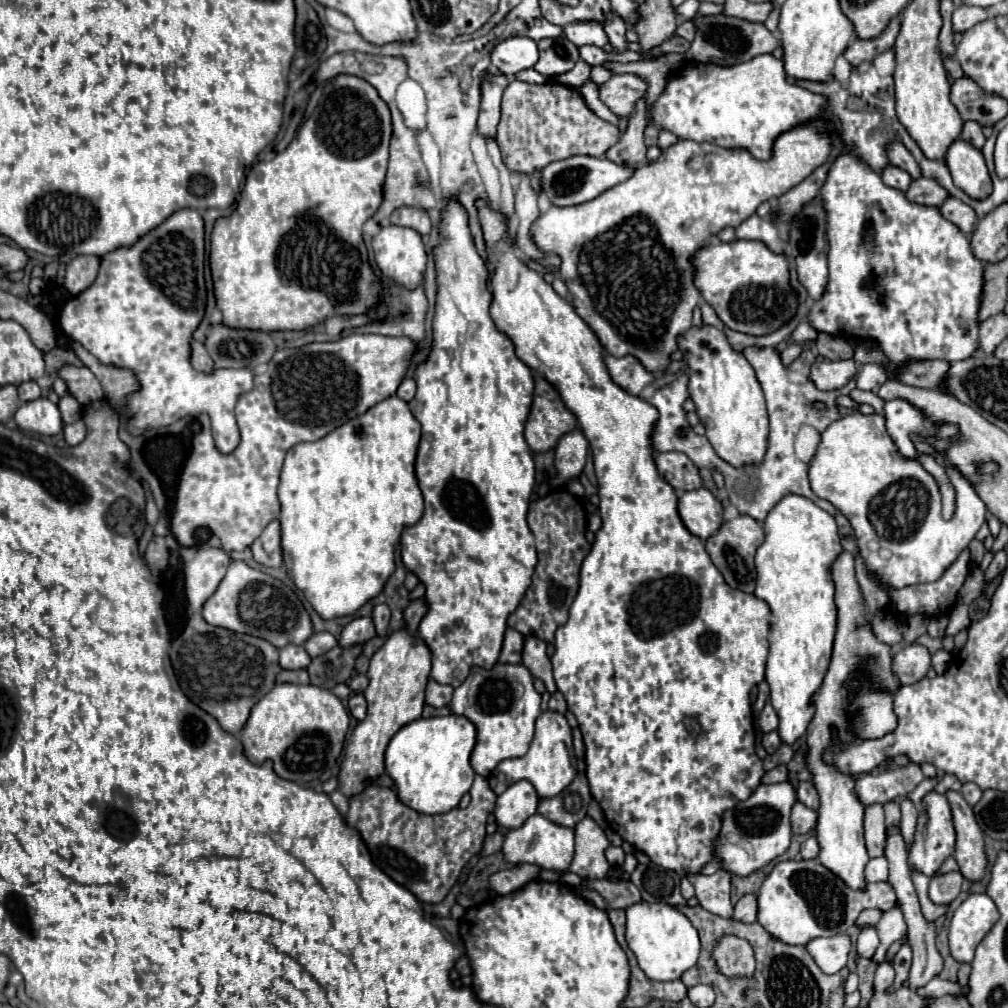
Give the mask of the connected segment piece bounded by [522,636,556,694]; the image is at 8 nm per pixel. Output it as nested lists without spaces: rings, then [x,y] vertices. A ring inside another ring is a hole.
[[[526,636],[522,664],[532,672],[534,678],[540,678],[544,682],[544,686],[550,694],[556,692],[556,684],[552,678],[552,664],[550,664],[550,658],[546,654],[546,642],[542,642],[534,636]]]

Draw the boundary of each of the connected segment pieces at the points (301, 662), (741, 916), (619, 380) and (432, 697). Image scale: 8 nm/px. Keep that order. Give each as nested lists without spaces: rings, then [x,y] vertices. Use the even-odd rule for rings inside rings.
[[[288,644],[286,648],[280,650],[280,664],[286,670],[300,670],[300,668],[308,668],[308,664],[312,662],[310,654],[306,652],[304,646],[296,646],[296,644]]]
[[[754,894],[742,896],[734,906],[734,916],[732,918],[740,920],[740,922],[746,922],[746,924],[756,922],[756,918],[758,918],[758,898]]]
[[[606,356],[606,366],[612,380],[634,396],[638,396],[642,388],[654,378],[654,374],[646,372],[642,364],[638,364],[638,360],[634,360],[632,356],[624,356],[624,358]]]
[[[428,680],[428,686],[426,686],[426,704],[434,706],[434,708],[448,706],[450,700],[452,700],[452,692],[454,692],[452,686],[444,686],[444,684],[438,684],[436,680]]]

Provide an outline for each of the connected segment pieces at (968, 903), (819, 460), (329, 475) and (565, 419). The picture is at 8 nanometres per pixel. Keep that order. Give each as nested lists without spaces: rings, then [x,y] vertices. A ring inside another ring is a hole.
[[[970,894],[950,922],[950,954],[958,962],[972,962],[974,950],[998,922],[998,910],[988,894]]]
[[[850,412],[836,420],[822,434],[808,470],[812,490],[820,498],[832,502],[850,520],[866,568],[874,570],[882,582],[894,588],[938,580],[982,528],[988,512],[972,484],[950,466],[924,436],[912,434],[910,438],[918,454],[936,458],[954,486],[956,510],[950,520],[942,518],[938,482],[926,472],[918,458],[904,458],[898,452],[894,440],[886,432],[886,420],[880,414],[864,416],[860,412]]]
[[[398,396],[386,398],[380,404],[376,404],[374,408],[370,408],[368,412],[360,414],[354,420],[348,420],[346,424],[334,428],[330,434],[326,434],[324,438],[316,440],[316,442],[300,442],[296,444],[284,460],[284,468],[282,468],[282,476],[280,476],[280,486],[278,486],[278,500],[282,504],[282,512],[280,512],[280,524],[282,524],[282,552],[284,552],[284,562],[288,568],[290,578],[294,580],[294,584],[306,594],[308,602],[312,604],[312,608],[326,620],[336,618],[336,616],[346,616],[356,612],[366,600],[378,596],[382,592],[384,582],[388,580],[388,576],[394,572],[394,548],[400,540],[400,534],[406,526],[414,526],[424,512],[424,502],[422,502],[422,492],[416,484],[416,476],[414,476],[414,458],[416,458],[416,448],[418,448],[418,440],[420,440],[420,424],[414,418],[414,414],[410,412],[408,404],[404,400],[400,400]]]
[[[534,376],[534,400],[526,420],[526,442],[534,452],[546,452],[558,438],[578,428],[576,416],[564,406],[558,392],[542,376]]]

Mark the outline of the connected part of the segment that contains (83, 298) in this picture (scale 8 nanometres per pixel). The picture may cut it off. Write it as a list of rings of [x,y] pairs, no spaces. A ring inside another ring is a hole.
[[[184,208],[166,218],[158,228],[144,234],[132,246],[120,246],[100,258],[100,278],[94,284],[70,298],[60,312],[60,328],[80,342],[102,364],[130,368],[136,372],[140,390],[128,396],[126,416],[132,434],[140,434],[150,426],[168,426],[184,416],[210,416],[212,434],[220,452],[232,452],[238,446],[238,426],[234,418],[236,402],[254,386],[250,368],[215,369],[209,374],[198,372],[190,364],[190,338],[198,328],[206,306],[204,284],[204,222],[202,216]]]

